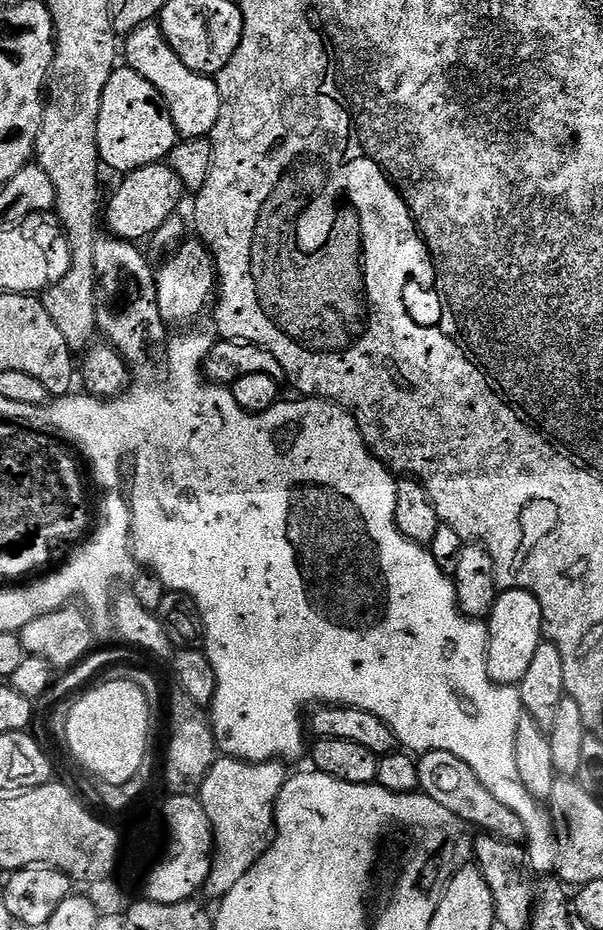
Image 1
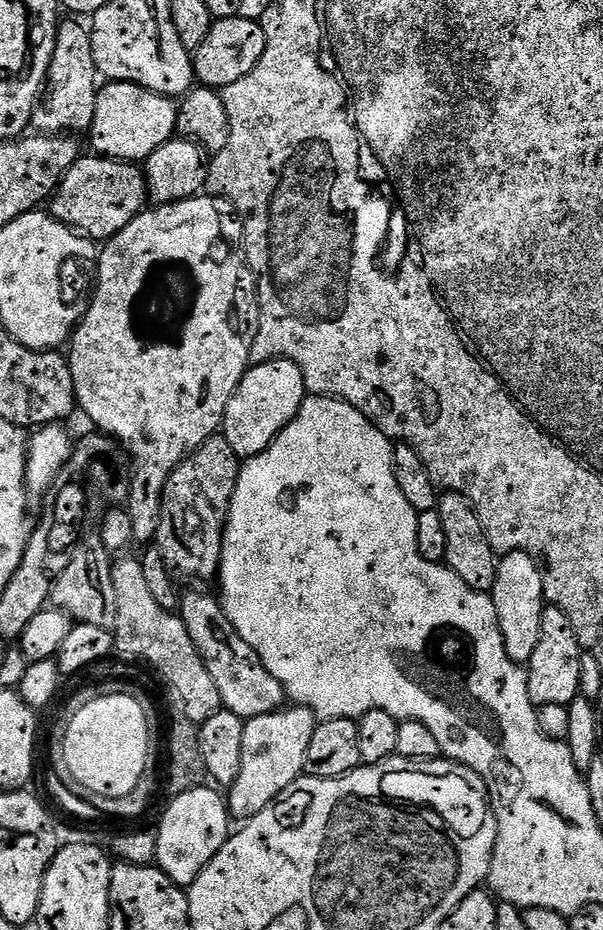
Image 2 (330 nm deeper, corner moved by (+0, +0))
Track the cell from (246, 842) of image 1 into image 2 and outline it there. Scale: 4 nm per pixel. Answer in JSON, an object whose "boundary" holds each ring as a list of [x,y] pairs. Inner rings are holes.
{"boundary":[[[288,706],[245,723],[238,778],[234,778],[232,787],[226,792],[228,811],[233,817],[257,816],[301,776],[306,762],[306,746],[310,746],[310,738],[314,738],[317,723],[316,715],[303,706]]]}

